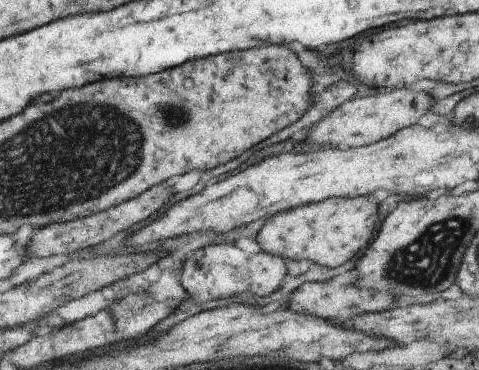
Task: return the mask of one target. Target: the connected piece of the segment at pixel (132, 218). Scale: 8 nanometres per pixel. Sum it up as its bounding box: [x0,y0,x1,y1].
[24,184,173,258]

